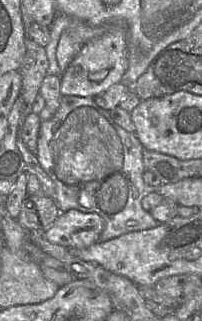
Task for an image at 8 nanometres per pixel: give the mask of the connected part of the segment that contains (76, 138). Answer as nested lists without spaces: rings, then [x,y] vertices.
[[[62,95],[59,109],[53,117],[40,123],[37,147],[37,159],[55,183],[53,200],[60,212],[76,209],[84,213],[96,213],[102,217],[104,228],[98,241],[105,242],[126,233],[147,230],[162,224],[155,220],[141,203],[149,193],[159,193],[159,187],[149,186],[143,181],[143,145],[135,132],[130,133],[117,125],[110,111],[99,107],[94,98]]]

